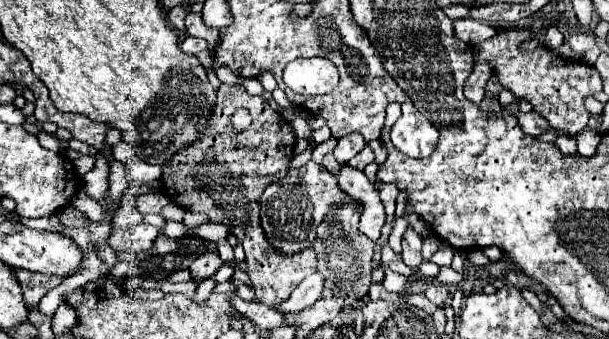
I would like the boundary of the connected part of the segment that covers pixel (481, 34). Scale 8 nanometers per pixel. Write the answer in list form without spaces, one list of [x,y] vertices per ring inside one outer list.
[[[466,17],[466,19],[456,19],[454,21],[454,31],[458,33],[458,39],[470,43],[470,45],[480,45],[482,41],[490,39],[496,35],[496,29],[482,23],[482,21],[476,21],[472,17]]]

